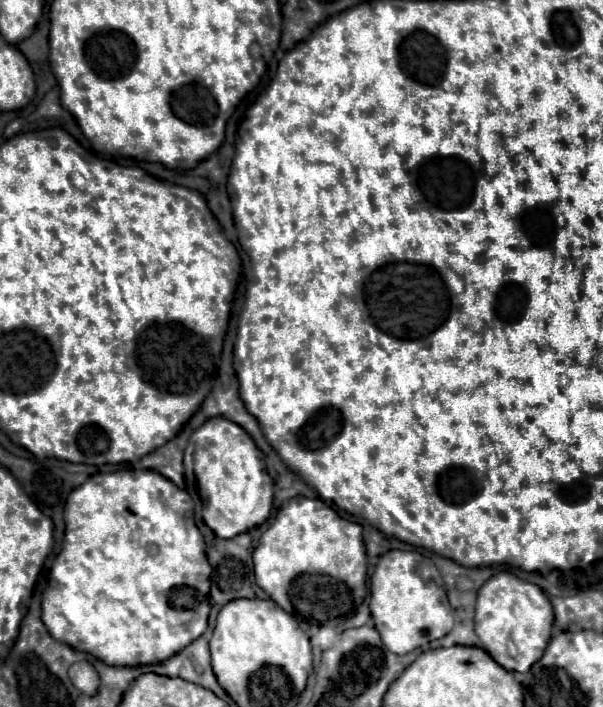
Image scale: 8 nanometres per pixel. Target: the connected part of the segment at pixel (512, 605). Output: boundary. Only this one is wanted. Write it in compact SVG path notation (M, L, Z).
M499 572L479 588L477 604L475 604L475 632L483 642L481 646L503 668L515 672L527 672L543 656L543 650L551 638L551 628L553 628L553 608L549 598L543 594L543 590L537 584L523 582L511 572Z

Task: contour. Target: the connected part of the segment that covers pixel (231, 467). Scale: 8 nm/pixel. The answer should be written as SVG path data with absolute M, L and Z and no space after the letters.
M211 418L192 433L187 446L183 456L185 482L197 484L203 503L203 520L219 538L233 538L269 518L273 509L274 481L265 471L264 455L239 424L225 418Z

